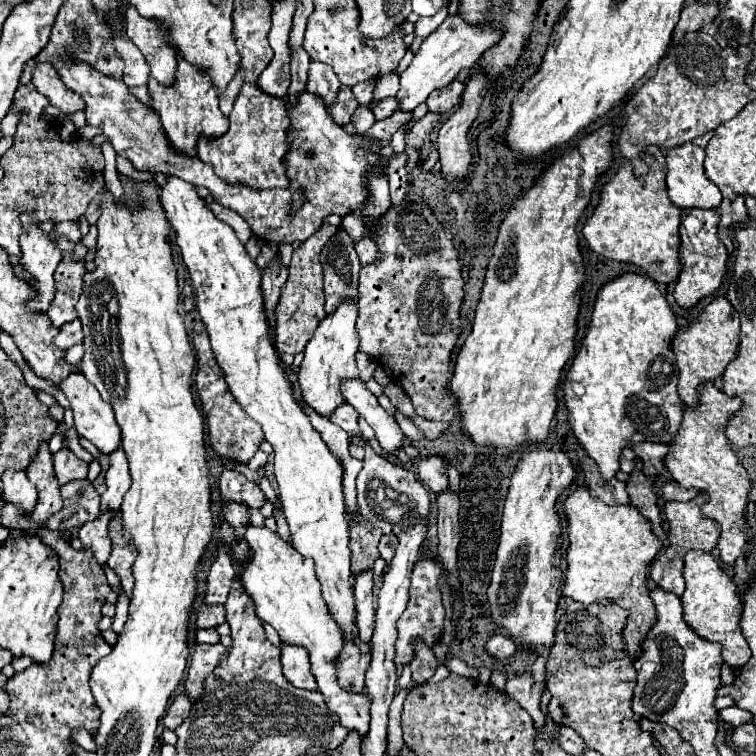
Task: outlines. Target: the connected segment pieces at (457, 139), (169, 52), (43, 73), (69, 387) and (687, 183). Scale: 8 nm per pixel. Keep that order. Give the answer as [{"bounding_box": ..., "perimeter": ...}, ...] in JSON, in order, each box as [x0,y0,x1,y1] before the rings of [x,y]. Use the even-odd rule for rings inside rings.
[{"bounding_box":[436,74,488,182],"perimeter":[[[474,74],[468,84],[466,84],[466,90],[462,94],[462,104],[460,108],[442,124],[442,128],[438,130],[438,138],[436,138],[436,146],[438,146],[438,154],[440,154],[440,166],[442,166],[442,176],[446,182],[458,182],[462,180],[462,176],[466,174],[468,166],[470,166],[470,146],[468,146],[468,138],[466,138],[466,132],[470,128],[470,124],[476,120],[476,114],[478,114],[478,108],[480,108],[480,102],[482,102],[482,96],[480,96],[480,90],[488,86],[488,78],[480,74]]]},{"bounding_box":[126,6,176,84],"perimeter":[[[128,6],[126,14],[126,36],[138,46],[142,56],[150,64],[150,74],[160,84],[172,84],[176,72],[176,54],[166,42],[162,22],[148,20],[136,12],[136,8]]]},{"bounding_box":[32,62,84,114],"perimeter":[[[36,62],[36,68],[32,72],[32,84],[38,88],[40,94],[48,96],[52,106],[60,108],[62,112],[70,114],[76,110],[84,110],[84,100],[76,92],[66,88],[58,72],[48,62]]]},{"bounding_box":[60,372,120,454],"perimeter":[[[72,372],[68,378],[64,378],[60,382],[60,390],[64,392],[64,396],[70,402],[70,408],[74,412],[74,426],[78,430],[78,434],[86,440],[90,440],[96,448],[100,448],[104,454],[110,454],[118,448],[120,444],[120,426],[116,424],[112,406],[108,402],[102,400],[102,396],[98,394],[98,390],[94,388],[92,382],[88,382],[84,378],[82,372]]]},{"bounding_box":[666,142,722,208],"perimeter":[[[686,142],[676,148],[666,150],[666,164],[668,164],[668,174],[666,174],[666,186],[668,186],[668,196],[678,208],[718,208],[722,194],[716,184],[706,180],[704,176],[704,162],[706,150]]]}]

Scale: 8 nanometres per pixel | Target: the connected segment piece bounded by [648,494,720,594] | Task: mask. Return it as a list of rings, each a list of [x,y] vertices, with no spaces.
[[[698,494],[694,500],[688,502],[666,502],[664,504],[664,516],[670,524],[670,532],[668,532],[668,542],[662,548],[662,552],[650,562],[648,570],[650,570],[650,578],[664,590],[668,592],[676,592],[682,594],[684,592],[684,576],[682,576],[682,564],[684,564],[684,552],[686,550],[704,550],[710,552],[716,546],[718,534],[720,534],[720,526],[718,522],[706,518],[702,514],[702,504],[706,502],[704,494]]]

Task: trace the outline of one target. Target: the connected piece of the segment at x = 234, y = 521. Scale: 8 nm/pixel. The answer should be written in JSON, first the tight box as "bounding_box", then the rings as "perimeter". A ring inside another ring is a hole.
{"bounding_box":[224,502,248,536],"perimeter":[[[226,502],[224,506],[224,516],[226,516],[226,522],[230,526],[236,528],[236,534],[238,536],[244,536],[244,524],[248,524],[248,508],[244,504],[236,504],[236,502]]]}

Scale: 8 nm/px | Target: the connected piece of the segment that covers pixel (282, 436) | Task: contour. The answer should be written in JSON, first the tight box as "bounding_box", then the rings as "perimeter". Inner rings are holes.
{"bounding_box":[162,174,356,642],"perimeter":[[[166,174],[166,184],[162,186],[162,206],[168,214],[168,220],[176,232],[176,244],[180,246],[182,260],[190,272],[190,280],[196,292],[196,306],[202,316],[202,322],[206,324],[210,344],[216,356],[218,366],[224,372],[226,384],[236,398],[236,402],[244,408],[244,412],[256,420],[266,440],[274,446],[274,474],[278,482],[278,496],[282,502],[282,510],[286,514],[292,546],[302,554],[310,556],[316,564],[316,576],[322,584],[322,596],[326,600],[326,606],[336,620],[336,624],[344,632],[346,642],[354,642],[356,638],[356,604],[354,604],[354,576],[350,568],[350,548],[348,548],[348,520],[342,500],[342,468],[340,462],[328,452],[328,446],[322,442],[320,434],[312,428],[308,416],[302,412],[298,402],[292,398],[290,382],[286,380],[280,364],[278,354],[272,346],[272,340],[268,338],[268,322],[262,310],[262,292],[260,292],[260,276],[256,262],[250,260],[246,254],[246,248],[236,238],[236,232],[218,220],[212,210],[208,208],[206,200],[198,196],[198,190],[194,184],[184,182],[176,176]]]}

